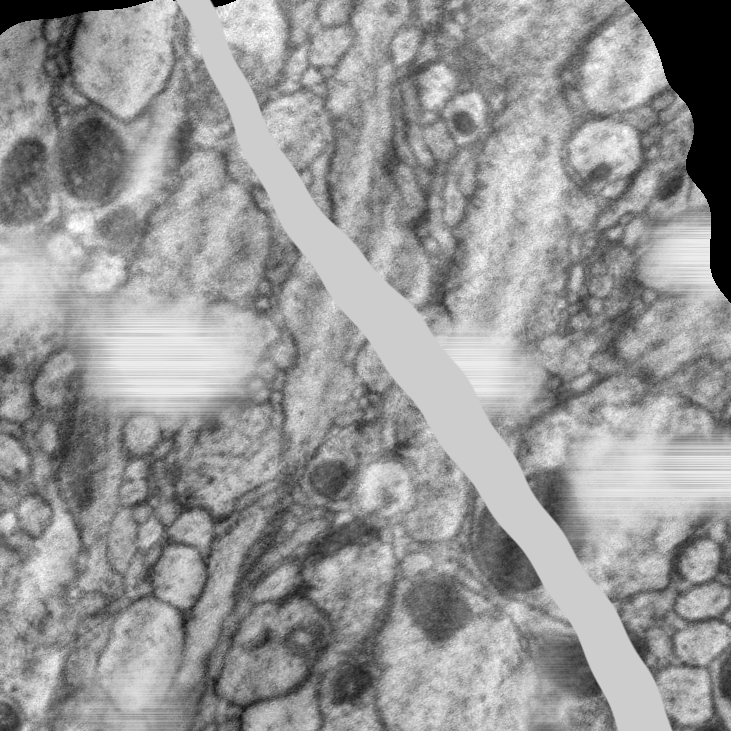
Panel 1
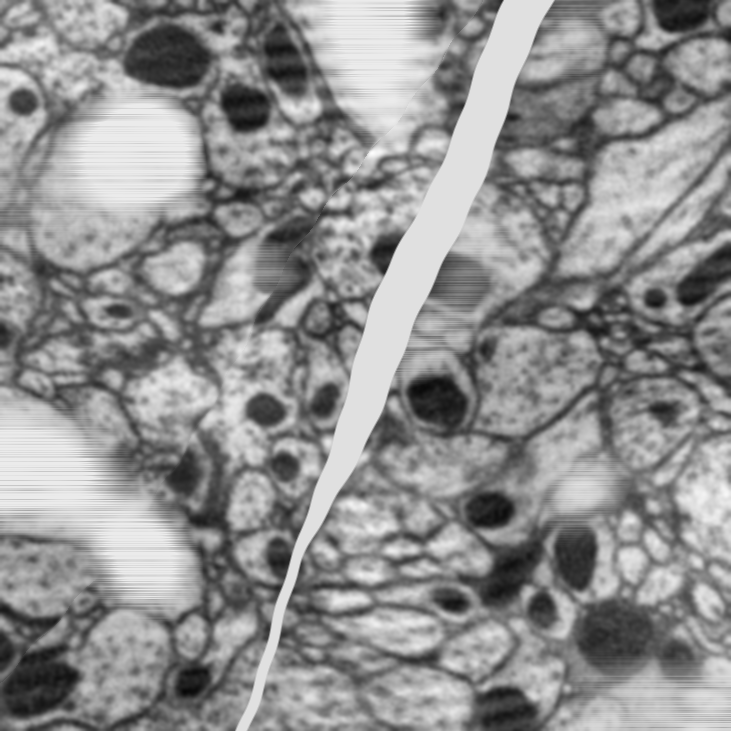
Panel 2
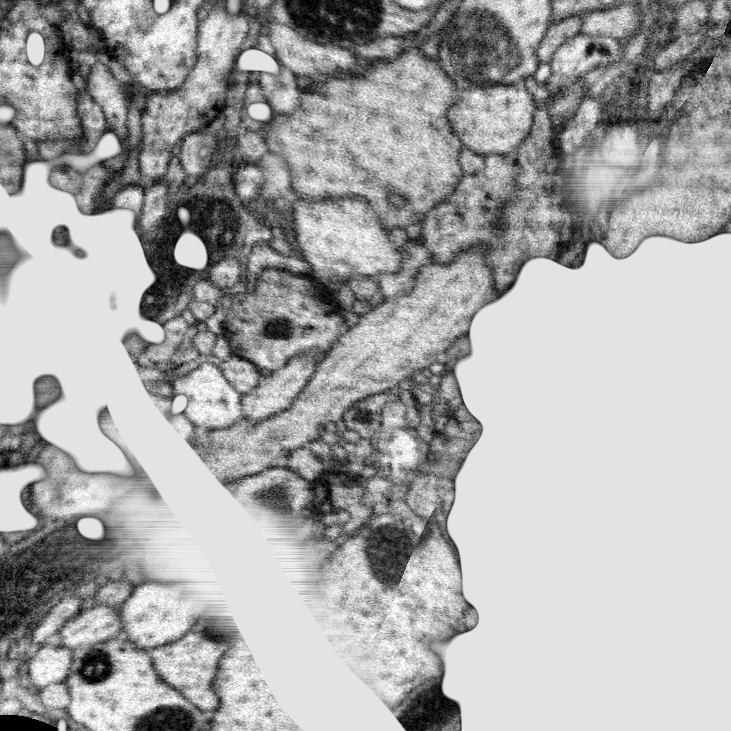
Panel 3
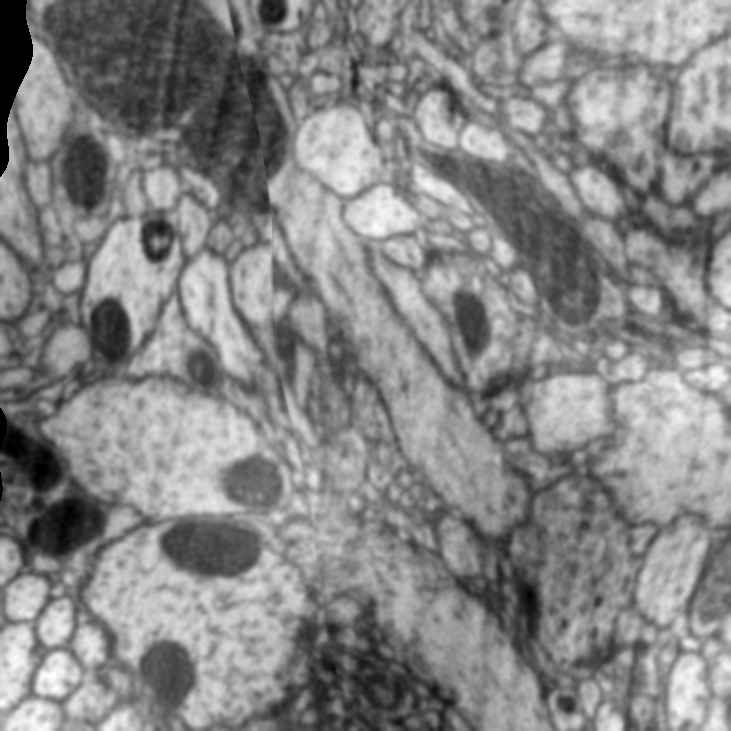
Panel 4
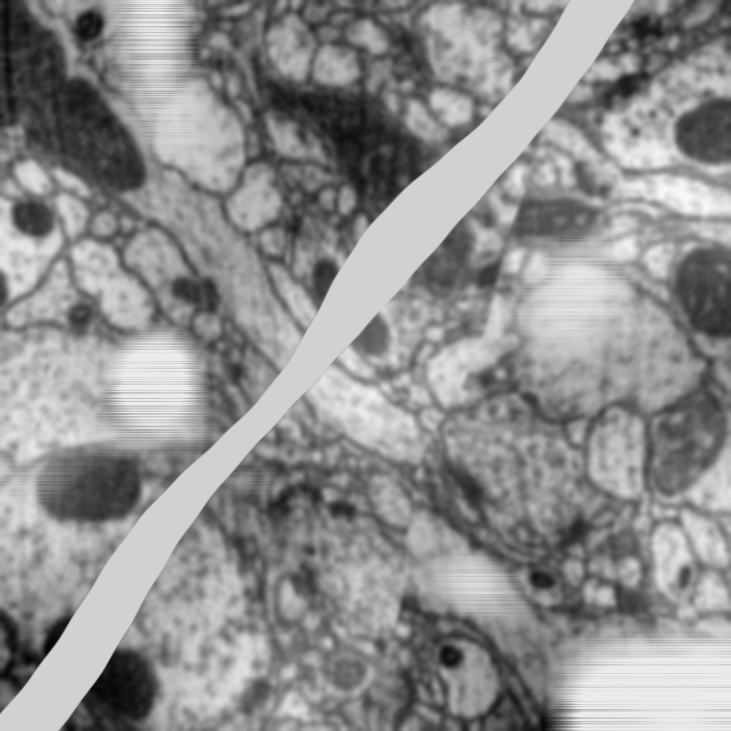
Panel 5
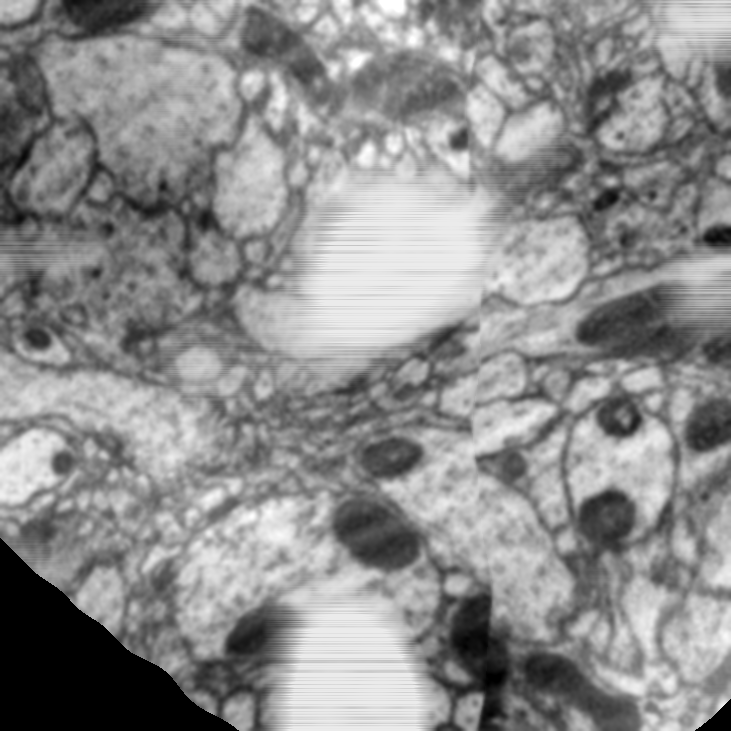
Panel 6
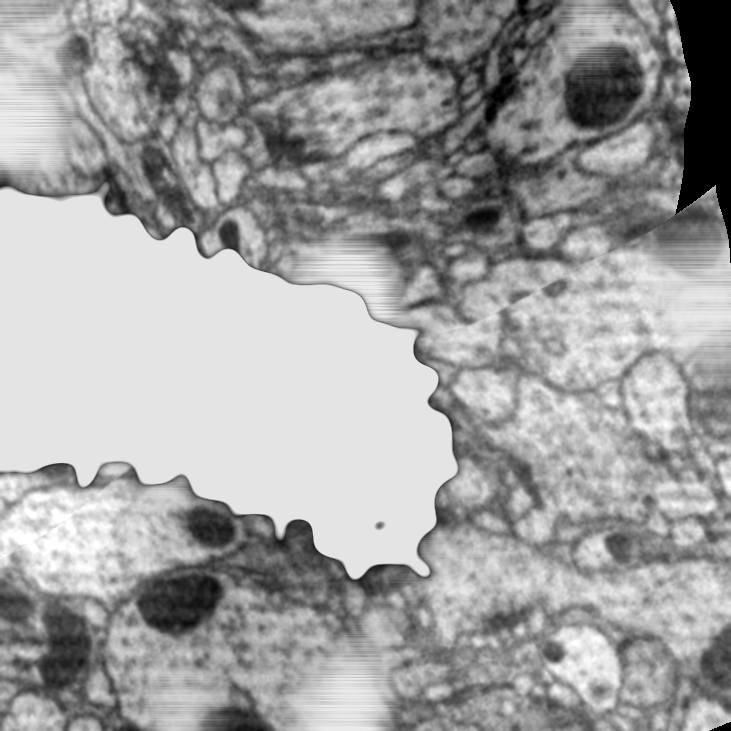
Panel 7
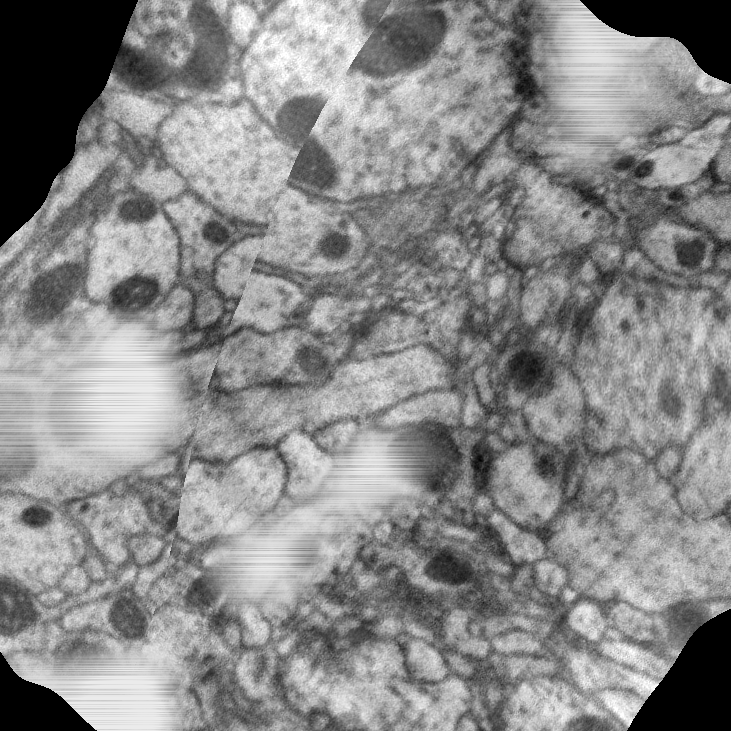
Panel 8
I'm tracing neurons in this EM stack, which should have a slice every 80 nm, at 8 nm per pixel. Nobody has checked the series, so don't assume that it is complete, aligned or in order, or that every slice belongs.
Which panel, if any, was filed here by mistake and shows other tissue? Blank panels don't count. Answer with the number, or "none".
2

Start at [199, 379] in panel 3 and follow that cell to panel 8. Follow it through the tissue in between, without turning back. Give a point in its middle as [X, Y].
[309, 464]

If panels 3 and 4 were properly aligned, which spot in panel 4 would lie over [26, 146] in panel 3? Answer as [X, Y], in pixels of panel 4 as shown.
[671, 64]

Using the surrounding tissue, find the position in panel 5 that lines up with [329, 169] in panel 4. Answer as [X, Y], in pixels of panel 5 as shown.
[191, 161]

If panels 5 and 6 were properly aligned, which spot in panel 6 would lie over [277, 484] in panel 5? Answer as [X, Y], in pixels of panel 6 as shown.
[280, 436]

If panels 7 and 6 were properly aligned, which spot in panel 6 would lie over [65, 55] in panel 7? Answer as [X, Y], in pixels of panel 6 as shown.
[682, 117]

